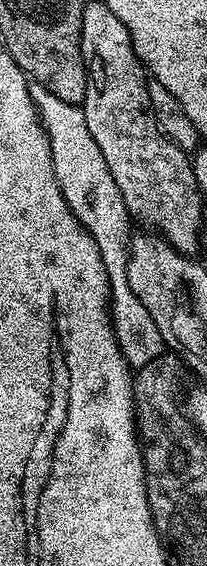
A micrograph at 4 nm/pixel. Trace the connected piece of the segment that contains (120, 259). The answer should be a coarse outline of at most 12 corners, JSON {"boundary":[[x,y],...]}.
{"boundary":[[30,96],[60,190],[90,231],[119,338],[160,330],[128,282],[132,220],[81,107]]}

